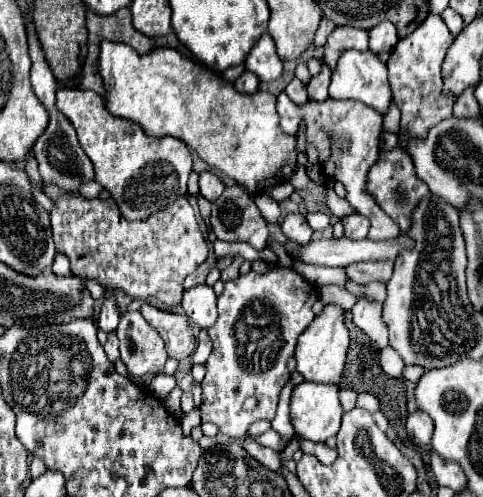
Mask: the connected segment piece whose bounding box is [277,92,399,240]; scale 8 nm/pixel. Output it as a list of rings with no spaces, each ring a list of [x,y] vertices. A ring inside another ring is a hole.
[[[285,92],[277,96],[277,112],[279,112],[279,124],[281,130],[289,136],[299,138],[305,136],[305,150],[309,146],[317,148],[317,158],[321,164],[321,170],[331,180],[337,180],[347,190],[347,202],[365,218],[371,222],[369,238],[371,240],[391,240],[399,234],[399,228],[395,222],[383,214],[375,198],[367,192],[367,172],[373,166],[373,162],[379,158],[379,136],[381,136],[381,124],[383,118],[373,108],[367,108],[363,102],[355,100],[335,100],[327,98],[323,102],[307,100],[305,104],[295,104],[289,100]],[[301,124],[305,124],[305,130],[301,130]]]

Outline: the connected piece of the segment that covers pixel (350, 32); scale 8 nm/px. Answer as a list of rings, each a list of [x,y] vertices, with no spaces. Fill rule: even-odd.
[[[341,26],[341,28],[335,28],[329,38],[327,38],[327,44],[325,44],[325,62],[329,64],[329,68],[333,70],[333,66],[337,64],[339,56],[349,50],[349,48],[355,48],[355,50],[369,50],[367,46],[369,42],[369,32],[367,30],[361,30],[361,28],[351,28],[351,26]]]

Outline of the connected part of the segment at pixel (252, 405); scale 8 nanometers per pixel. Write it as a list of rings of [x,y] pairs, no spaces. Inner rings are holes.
[[[277,268],[265,274],[249,272],[231,282],[225,282],[225,290],[219,296],[217,308],[219,318],[207,330],[213,342],[213,352],[207,360],[207,374],[201,382],[203,404],[201,420],[213,422],[229,438],[245,438],[249,426],[255,420],[273,420],[277,410],[277,400],[281,388],[289,380],[289,370],[285,368],[287,358],[295,350],[297,336],[313,322],[313,304],[317,302],[317,290],[307,284],[307,280],[293,268]]]

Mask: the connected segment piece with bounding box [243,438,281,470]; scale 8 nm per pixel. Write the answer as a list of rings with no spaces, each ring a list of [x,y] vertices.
[[[245,438],[245,452],[257,460],[261,466],[265,466],[267,470],[279,470],[281,468],[281,458],[275,450],[271,448],[265,448],[265,446],[259,446],[257,442],[251,442],[251,438]]]

